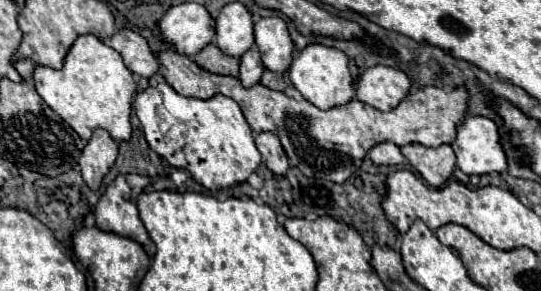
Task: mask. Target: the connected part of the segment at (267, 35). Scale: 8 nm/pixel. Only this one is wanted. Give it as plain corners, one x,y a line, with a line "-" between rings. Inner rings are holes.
265,17
255,23
255,45
265,69
285,73
293,61
293,41
281,17

